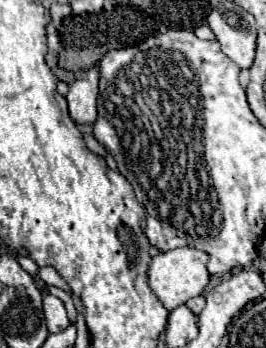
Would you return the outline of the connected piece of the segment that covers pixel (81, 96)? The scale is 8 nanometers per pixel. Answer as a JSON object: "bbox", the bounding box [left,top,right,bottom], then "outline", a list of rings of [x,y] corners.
{"bbox":[67,68,99,124],"outline":[[[91,68],[71,84],[67,104],[75,124],[93,124],[97,120],[97,82],[99,70]]]}

